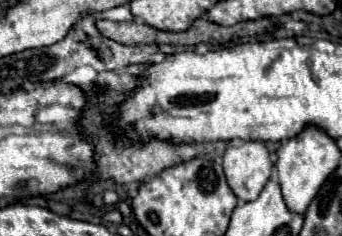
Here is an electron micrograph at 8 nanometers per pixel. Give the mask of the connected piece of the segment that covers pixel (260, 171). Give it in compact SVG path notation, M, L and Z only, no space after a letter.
M243 141L229 145L223 155L223 169L229 187L241 201L259 197L263 185L271 177L273 163L263 141Z

